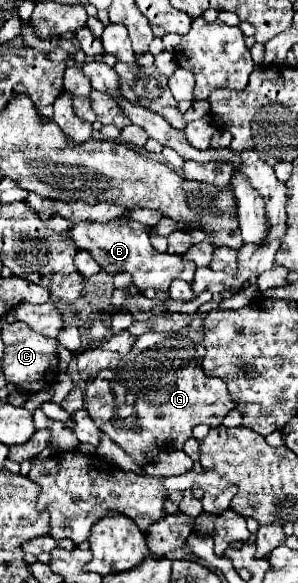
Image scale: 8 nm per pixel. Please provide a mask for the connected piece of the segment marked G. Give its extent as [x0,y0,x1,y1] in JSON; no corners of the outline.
[85,320,235,466]

